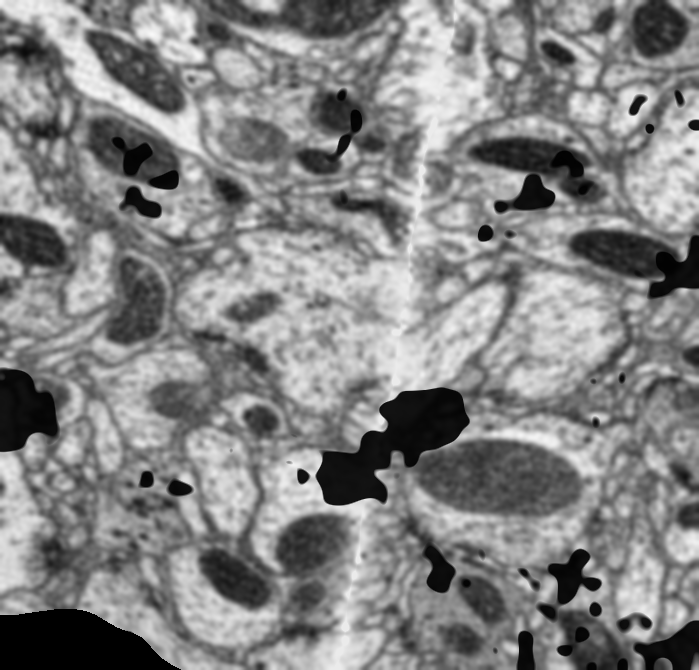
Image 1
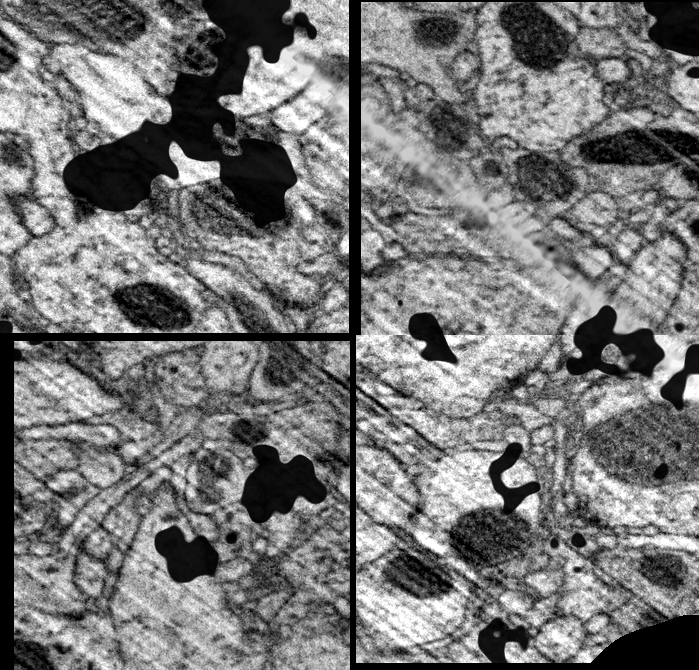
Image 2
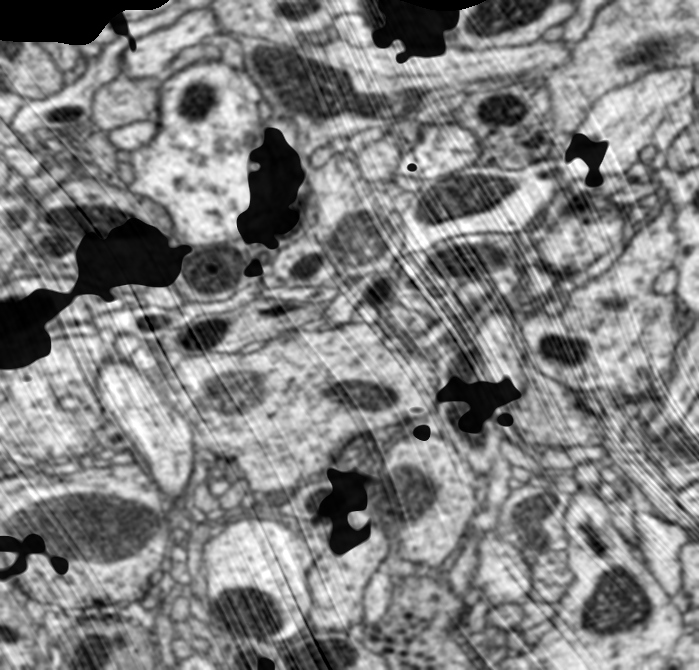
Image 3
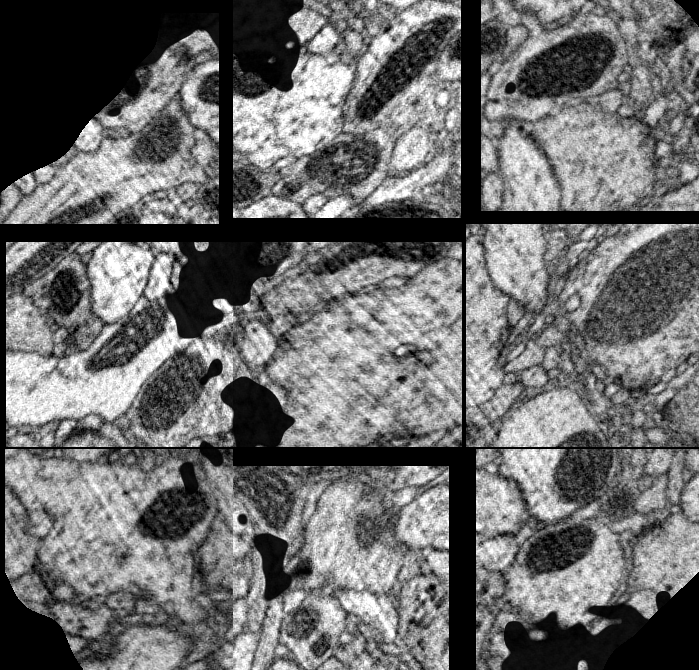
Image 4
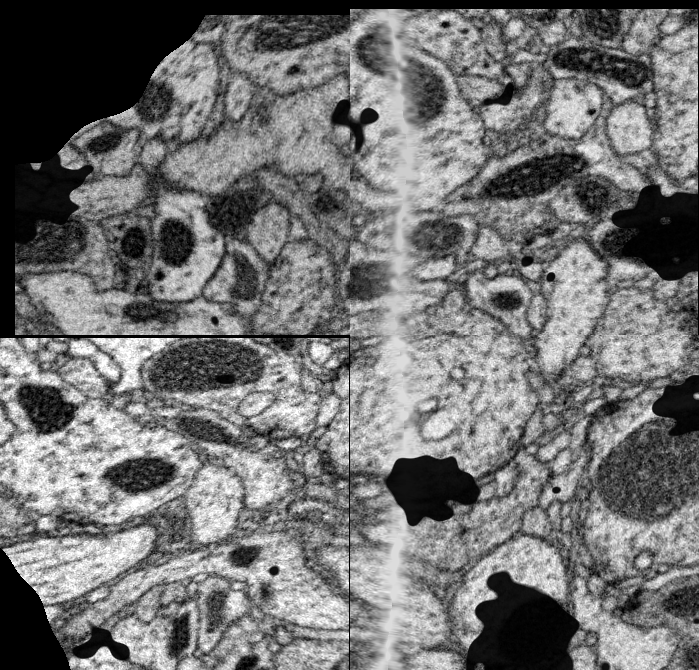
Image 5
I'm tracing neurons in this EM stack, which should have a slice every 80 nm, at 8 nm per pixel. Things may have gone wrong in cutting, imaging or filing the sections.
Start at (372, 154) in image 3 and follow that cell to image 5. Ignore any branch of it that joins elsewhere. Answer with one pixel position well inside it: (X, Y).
(268, 232)

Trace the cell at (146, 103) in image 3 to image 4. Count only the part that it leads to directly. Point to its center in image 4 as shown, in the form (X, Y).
(303, 25)

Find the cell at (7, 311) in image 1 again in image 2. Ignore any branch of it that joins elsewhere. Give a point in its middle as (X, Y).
(180, 381)

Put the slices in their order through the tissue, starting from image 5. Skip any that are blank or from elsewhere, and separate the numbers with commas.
5, 2, 4, 1, 3

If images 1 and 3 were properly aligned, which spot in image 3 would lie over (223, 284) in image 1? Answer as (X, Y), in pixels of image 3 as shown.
(391, 372)

